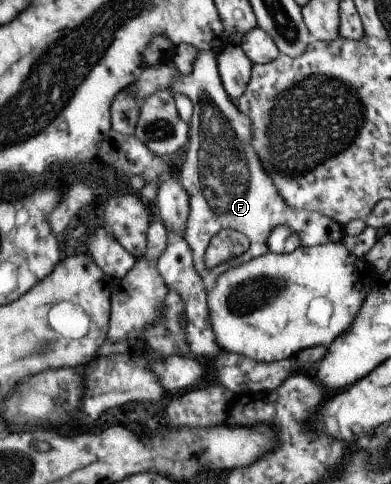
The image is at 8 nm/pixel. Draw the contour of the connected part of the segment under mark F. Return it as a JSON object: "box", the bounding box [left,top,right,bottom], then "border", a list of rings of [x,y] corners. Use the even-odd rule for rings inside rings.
{"box":[169,50,344,292],"border":[[[197,50],[197,55],[195,55],[193,65],[191,65],[191,73],[183,77],[183,75],[177,72],[177,75],[173,77],[173,83],[171,83],[169,89],[173,94],[182,93],[185,97],[188,97],[192,105],[192,114],[190,121],[187,123],[187,149],[185,149],[185,160],[179,169],[178,182],[189,198],[189,213],[185,221],[182,238],[187,244],[189,251],[191,251],[193,269],[195,269],[195,273],[199,274],[205,292],[213,287],[213,283],[215,283],[215,279],[219,277],[220,272],[225,273],[227,269],[231,269],[231,266],[247,263],[247,261],[251,261],[251,259],[267,253],[267,235],[269,235],[271,229],[277,227],[277,225],[289,227],[289,229],[299,237],[301,246],[316,246],[327,242],[339,242],[344,233],[343,227],[335,223],[332,219],[329,219],[325,214],[321,215],[321,213],[317,212],[291,209],[291,207],[281,199],[281,196],[277,193],[277,189],[275,189],[275,185],[273,185],[273,181],[271,181],[269,177],[265,175],[265,171],[261,169],[259,157],[253,153],[253,149],[251,149],[251,145],[249,145],[249,135],[251,135],[251,131],[249,131],[249,129],[251,129],[251,127],[249,127],[249,123],[251,123],[249,117],[243,115],[243,113],[236,108],[234,101],[227,97],[221,85],[215,54],[216,52],[214,51]],[[224,229],[237,230],[243,233],[248,239],[249,247],[247,251],[239,255],[239,257],[231,257],[231,259],[223,261],[221,265],[218,265],[218,269],[205,269],[205,265],[203,265],[203,255],[210,237],[213,237],[215,233],[219,233],[219,231]]]}

